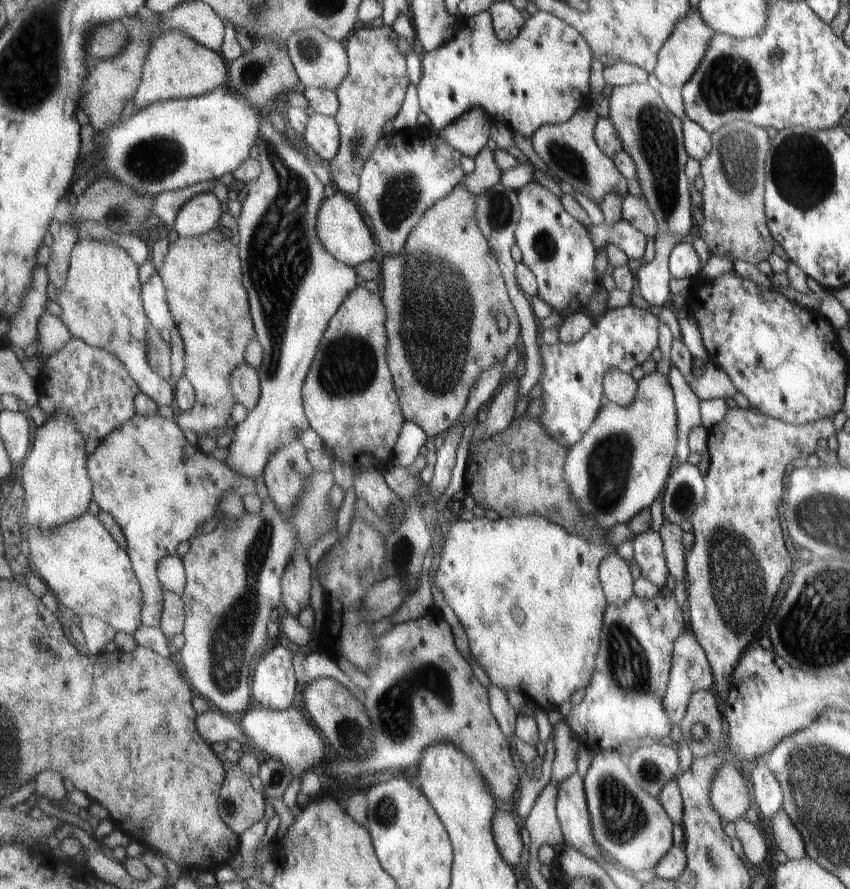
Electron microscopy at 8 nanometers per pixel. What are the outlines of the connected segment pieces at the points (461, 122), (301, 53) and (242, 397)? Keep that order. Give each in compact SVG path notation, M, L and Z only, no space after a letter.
M473 107L453 124L444 128L445 138L465 157L475 158L491 143L492 118L484 108Z
M305 29L292 34L286 42L295 70L306 87L336 91L350 73L350 56L345 43L331 38L319 29Z
M245 364L236 369L232 378L232 387L238 402L247 410L257 408L262 398L262 381L251 365Z

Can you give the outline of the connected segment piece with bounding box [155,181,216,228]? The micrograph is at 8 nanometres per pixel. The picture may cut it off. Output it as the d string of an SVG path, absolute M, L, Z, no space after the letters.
M205 181L176 191L165 191L155 196L155 214L164 223L164 228L173 228L183 206L200 194L213 192L215 185L216 181Z

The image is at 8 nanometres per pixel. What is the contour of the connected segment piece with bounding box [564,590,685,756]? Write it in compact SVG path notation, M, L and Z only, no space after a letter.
M666 590L661 591L653 600L634 595L625 606L608 605L595 674L590 685L585 688L582 701L571 706L564 718L581 746L596 756L605 749L621 749L626 739L634 735L639 738L649 736L657 742L668 741L673 725L663 708L663 701L670 684L673 644L684 632L685 620L681 606L677 605L673 594Z

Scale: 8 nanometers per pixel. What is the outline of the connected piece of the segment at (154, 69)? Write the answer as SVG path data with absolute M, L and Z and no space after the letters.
M177 30L152 44L144 64L142 82L133 100L135 112L157 101L190 99L209 94L219 87L227 86L229 78L229 63L220 53Z

